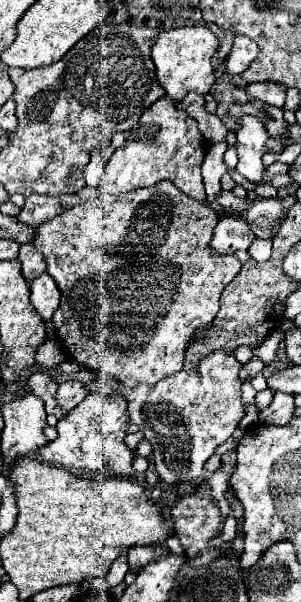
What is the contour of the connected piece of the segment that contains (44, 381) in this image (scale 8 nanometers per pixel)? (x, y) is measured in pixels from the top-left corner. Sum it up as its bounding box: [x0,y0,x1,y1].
[28,372,68,418]

